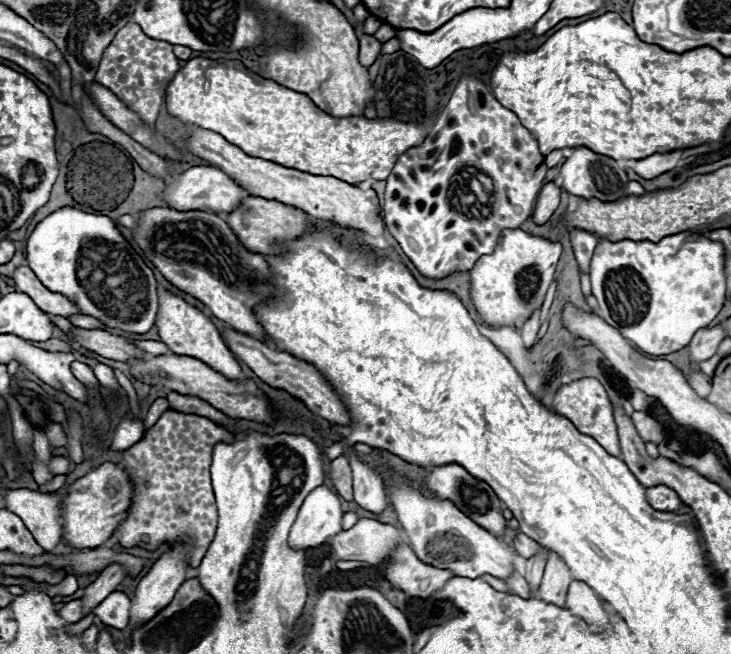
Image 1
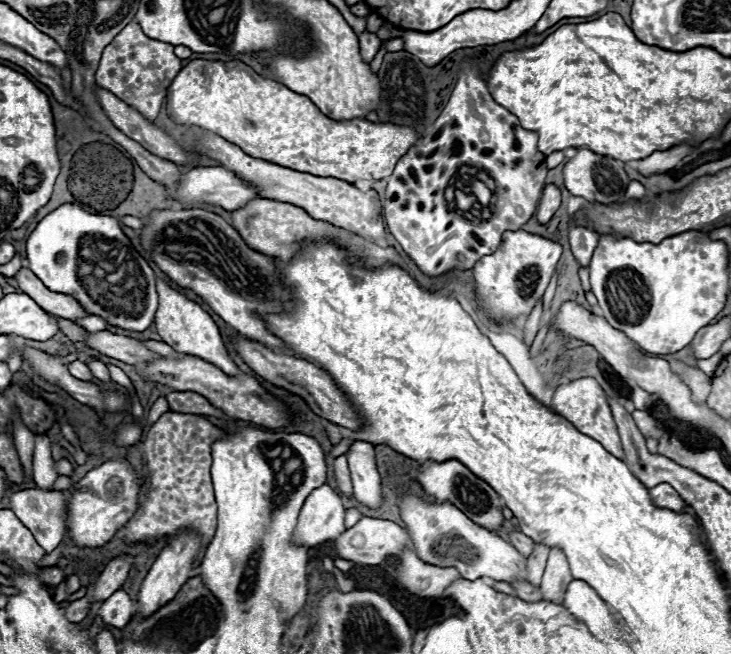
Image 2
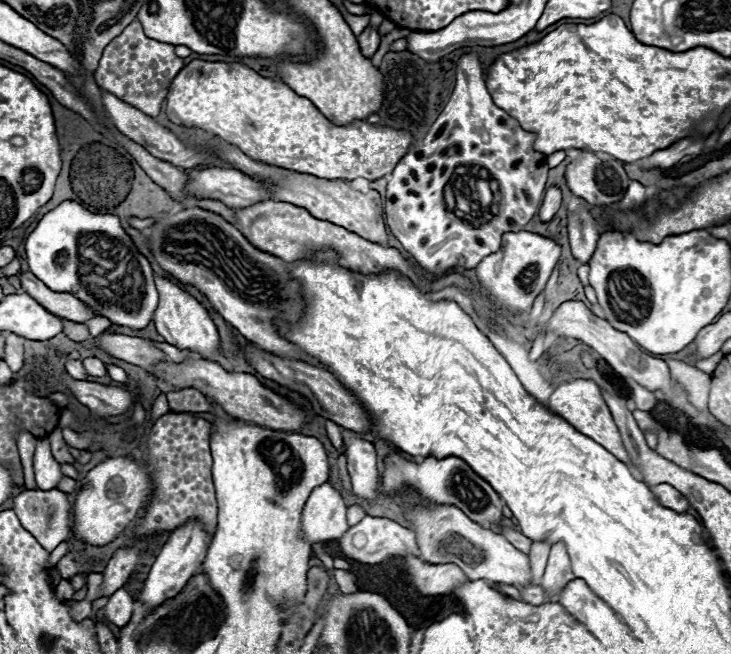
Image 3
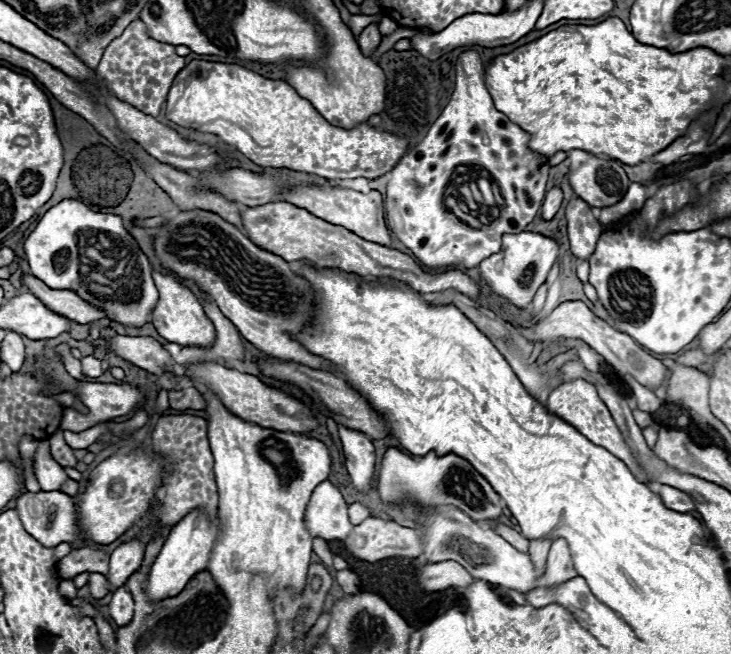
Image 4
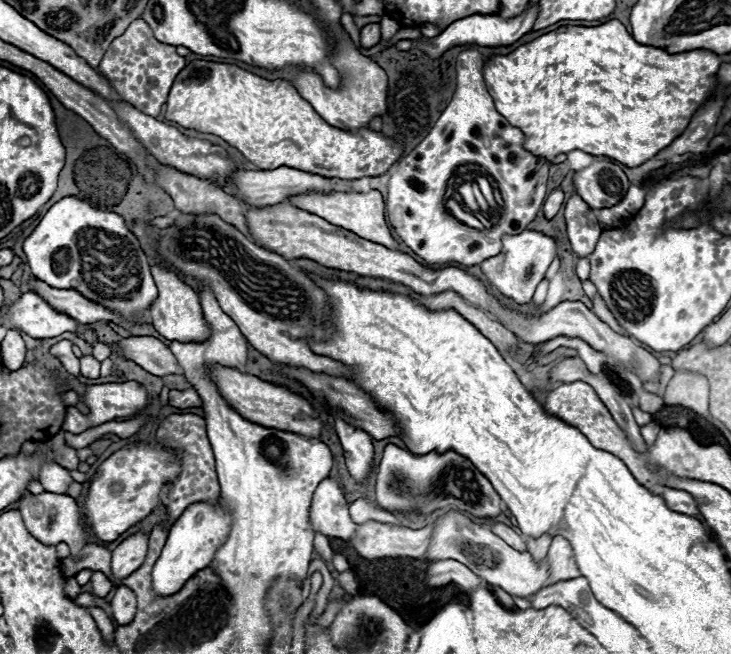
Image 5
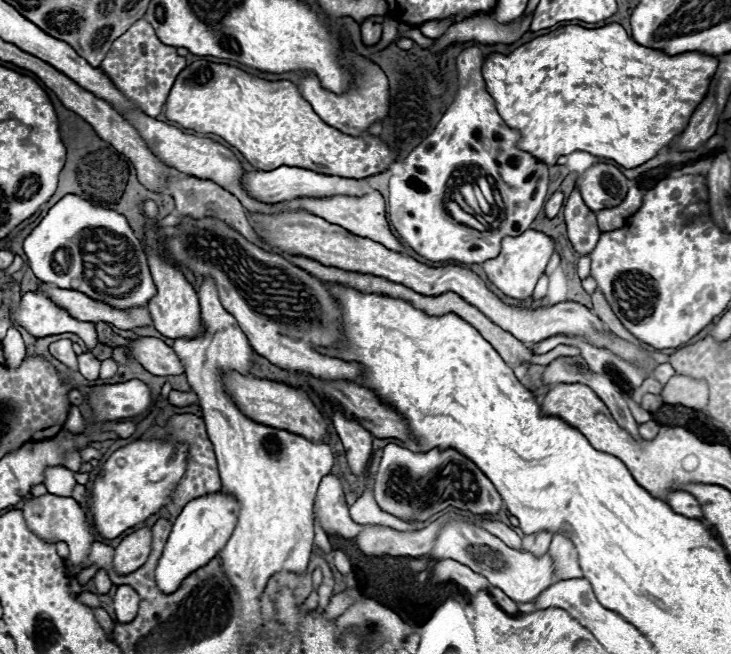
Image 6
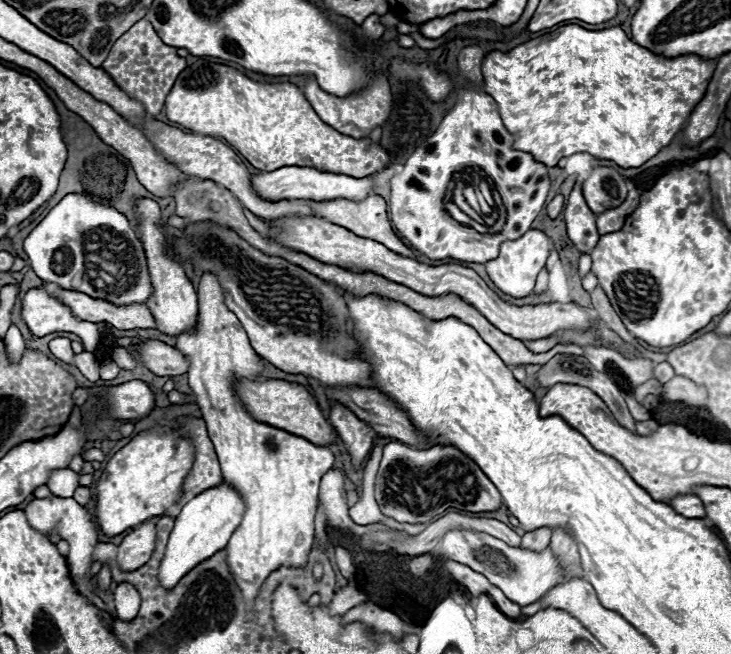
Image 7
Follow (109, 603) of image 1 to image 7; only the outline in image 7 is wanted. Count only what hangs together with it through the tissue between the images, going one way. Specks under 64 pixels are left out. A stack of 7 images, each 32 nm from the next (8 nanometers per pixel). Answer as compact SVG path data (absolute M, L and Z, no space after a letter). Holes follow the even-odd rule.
M118 584L114 590L114 604L116 604L116 618L130 622L140 608L140 594L132 584Z

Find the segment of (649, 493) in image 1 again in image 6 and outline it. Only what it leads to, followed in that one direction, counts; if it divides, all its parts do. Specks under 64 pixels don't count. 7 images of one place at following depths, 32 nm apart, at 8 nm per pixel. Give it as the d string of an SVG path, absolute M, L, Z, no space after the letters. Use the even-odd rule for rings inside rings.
M682 490L668 492L666 502L678 514L684 514L684 516L690 516L690 518L702 518L702 510L700 510L698 500L688 492L682 492Z

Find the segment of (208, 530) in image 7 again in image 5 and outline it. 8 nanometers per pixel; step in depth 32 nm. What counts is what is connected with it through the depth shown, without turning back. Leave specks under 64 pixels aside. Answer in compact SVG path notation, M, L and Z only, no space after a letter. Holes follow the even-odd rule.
M206 502L200 504L192 504L178 522L172 524L168 540L162 548L162 556L156 560L154 570L152 570L152 592L156 596L172 596L176 594L188 578L192 578L192 574L196 574L198 570L206 568L212 560L212 554L216 552L216 546L220 546L220 542L224 542L224 538L228 536L230 530L230 518L228 514L224 514L220 502L210 506Z

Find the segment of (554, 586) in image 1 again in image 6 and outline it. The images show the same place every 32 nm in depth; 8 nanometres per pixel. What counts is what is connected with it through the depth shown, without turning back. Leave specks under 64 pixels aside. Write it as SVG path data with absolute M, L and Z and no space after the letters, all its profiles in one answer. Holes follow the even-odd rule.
M554 534L548 554L554 564L554 580L568 580L568 578L582 576L578 558L576 558L576 550L566 536Z

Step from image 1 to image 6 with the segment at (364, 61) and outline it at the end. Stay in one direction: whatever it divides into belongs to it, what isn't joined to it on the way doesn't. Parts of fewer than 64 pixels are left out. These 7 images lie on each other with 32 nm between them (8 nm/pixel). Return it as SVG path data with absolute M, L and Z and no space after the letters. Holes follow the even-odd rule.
M366 20L362 24L362 44L364 46L374 46L382 36L382 26L378 22L372 22L372 20Z

